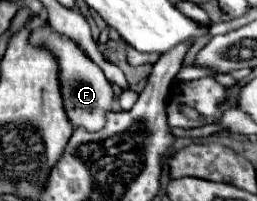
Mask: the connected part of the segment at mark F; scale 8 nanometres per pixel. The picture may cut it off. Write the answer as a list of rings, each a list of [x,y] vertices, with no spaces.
[[[32,17],[30,27],[32,27],[32,41],[40,43],[44,47],[50,47],[50,51],[54,51],[54,55],[58,57],[60,85],[62,85],[62,97],[64,97],[64,107],[66,107],[68,119],[74,123],[74,127],[86,127],[88,131],[100,131],[106,123],[104,113],[110,111],[110,105],[114,101],[112,87],[110,87],[108,79],[104,77],[102,69],[92,59],[88,59],[72,39],[52,31],[50,27],[42,27],[40,17]]]

